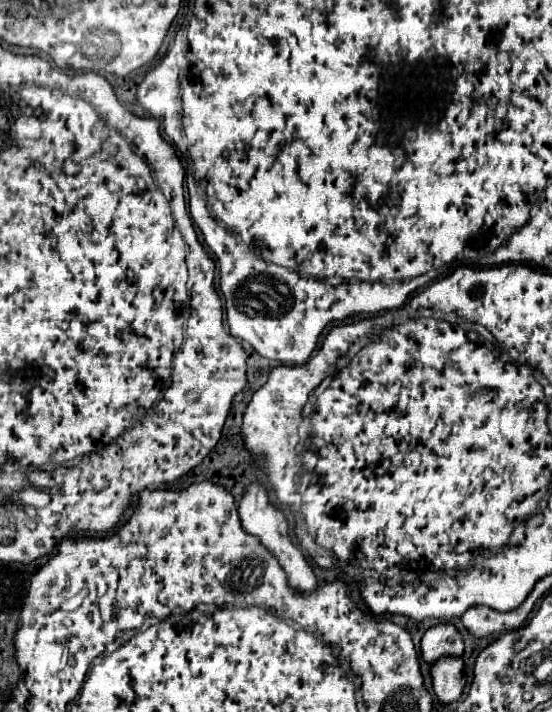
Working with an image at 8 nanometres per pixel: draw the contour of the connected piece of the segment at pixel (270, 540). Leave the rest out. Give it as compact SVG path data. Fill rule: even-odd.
M252 484L244 498L240 500L240 506L238 506L238 512L240 512L240 522L242 522L242 528L256 536L260 540L260 544L282 564L284 572L286 572L286 578L290 582L290 586L298 592L312 592L318 588L318 582L316 582L316 576L312 572L312 568L308 566L308 562L304 560L302 552L292 544L290 536L288 536L288 522L286 522L286 516L274 508L270 502L268 502L268 494L266 490L260 486L260 484Z

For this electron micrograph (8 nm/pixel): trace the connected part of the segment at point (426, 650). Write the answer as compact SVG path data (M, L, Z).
M438 624L422 636L422 660L432 666L442 656L458 658L464 652L460 632L452 624Z

